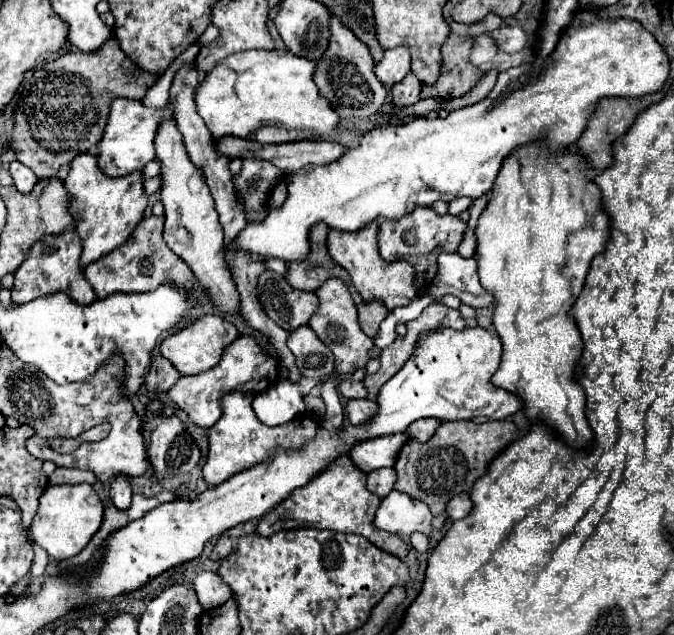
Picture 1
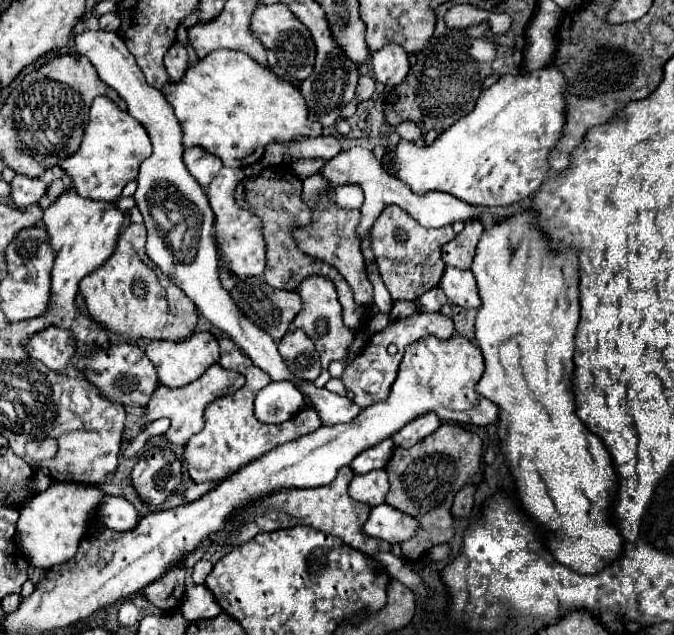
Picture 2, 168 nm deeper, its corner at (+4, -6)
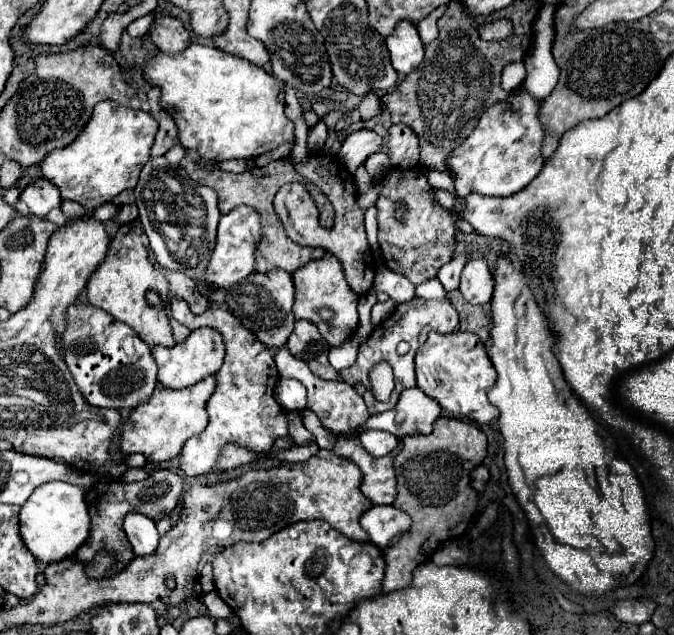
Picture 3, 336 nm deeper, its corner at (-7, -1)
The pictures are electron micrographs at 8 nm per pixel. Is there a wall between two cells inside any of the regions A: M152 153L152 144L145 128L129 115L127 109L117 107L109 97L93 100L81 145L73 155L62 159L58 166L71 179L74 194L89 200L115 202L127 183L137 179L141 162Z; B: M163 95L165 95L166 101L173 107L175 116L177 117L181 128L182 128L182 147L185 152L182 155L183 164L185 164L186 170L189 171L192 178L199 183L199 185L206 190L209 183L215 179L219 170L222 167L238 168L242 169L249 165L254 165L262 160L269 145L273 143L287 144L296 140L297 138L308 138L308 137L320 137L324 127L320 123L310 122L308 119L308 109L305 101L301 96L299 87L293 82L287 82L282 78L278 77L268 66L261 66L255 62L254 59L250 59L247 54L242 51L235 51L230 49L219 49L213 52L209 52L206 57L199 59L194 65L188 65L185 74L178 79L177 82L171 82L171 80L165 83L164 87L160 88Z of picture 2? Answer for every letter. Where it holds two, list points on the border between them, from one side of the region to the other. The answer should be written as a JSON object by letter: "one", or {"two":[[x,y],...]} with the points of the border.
{"A":"one","B":{"two":[[185,149],[187,147],[200,147],[207,150],[214,154],[223,166]]}}

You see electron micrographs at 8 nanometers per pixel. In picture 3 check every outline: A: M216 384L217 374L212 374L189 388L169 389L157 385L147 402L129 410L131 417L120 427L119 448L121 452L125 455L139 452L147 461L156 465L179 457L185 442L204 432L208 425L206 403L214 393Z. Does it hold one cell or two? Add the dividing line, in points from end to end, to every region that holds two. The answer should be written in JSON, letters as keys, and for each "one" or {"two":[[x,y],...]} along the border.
{"A":"one"}

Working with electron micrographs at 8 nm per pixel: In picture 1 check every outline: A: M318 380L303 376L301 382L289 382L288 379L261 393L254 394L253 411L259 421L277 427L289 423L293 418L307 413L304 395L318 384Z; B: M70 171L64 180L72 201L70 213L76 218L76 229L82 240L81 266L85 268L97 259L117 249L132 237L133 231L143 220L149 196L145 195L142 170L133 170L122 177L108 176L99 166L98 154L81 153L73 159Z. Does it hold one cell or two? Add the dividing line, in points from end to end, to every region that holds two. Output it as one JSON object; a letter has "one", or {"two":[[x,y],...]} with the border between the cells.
{"A":"one","B":"one"}

